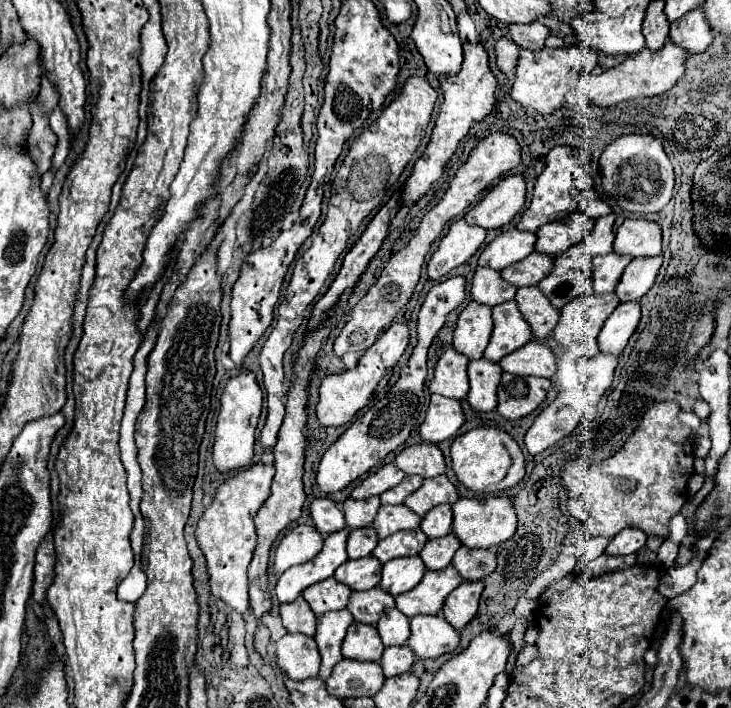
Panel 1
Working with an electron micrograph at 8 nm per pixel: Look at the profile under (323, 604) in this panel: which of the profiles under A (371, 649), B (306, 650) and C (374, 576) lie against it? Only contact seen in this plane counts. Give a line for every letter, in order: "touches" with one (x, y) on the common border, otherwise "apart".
A: apart
B: apart
C: touches (342, 583)

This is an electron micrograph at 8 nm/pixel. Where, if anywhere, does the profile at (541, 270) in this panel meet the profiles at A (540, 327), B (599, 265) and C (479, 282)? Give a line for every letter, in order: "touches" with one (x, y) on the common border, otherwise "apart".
A: touches (528, 285)
B: apart
C: touches (507, 280)

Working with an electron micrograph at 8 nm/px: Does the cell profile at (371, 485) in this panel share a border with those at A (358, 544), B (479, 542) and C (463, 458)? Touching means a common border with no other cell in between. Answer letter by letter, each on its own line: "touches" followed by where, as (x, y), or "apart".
A: apart
B: apart
C: apart

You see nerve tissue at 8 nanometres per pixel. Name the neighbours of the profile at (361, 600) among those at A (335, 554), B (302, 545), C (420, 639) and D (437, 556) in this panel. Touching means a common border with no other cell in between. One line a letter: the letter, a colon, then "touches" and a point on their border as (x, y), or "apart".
A: apart
B: apart
C: apart
D: apart

